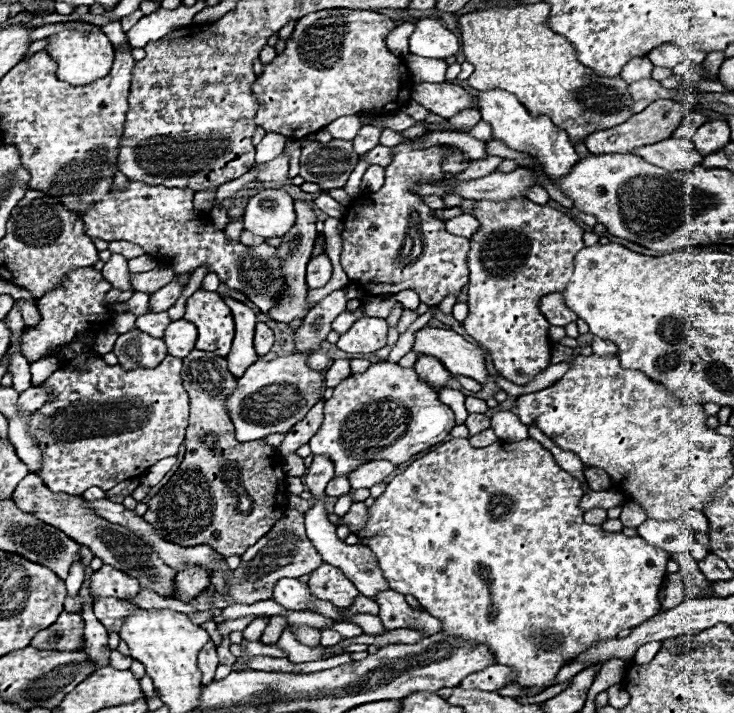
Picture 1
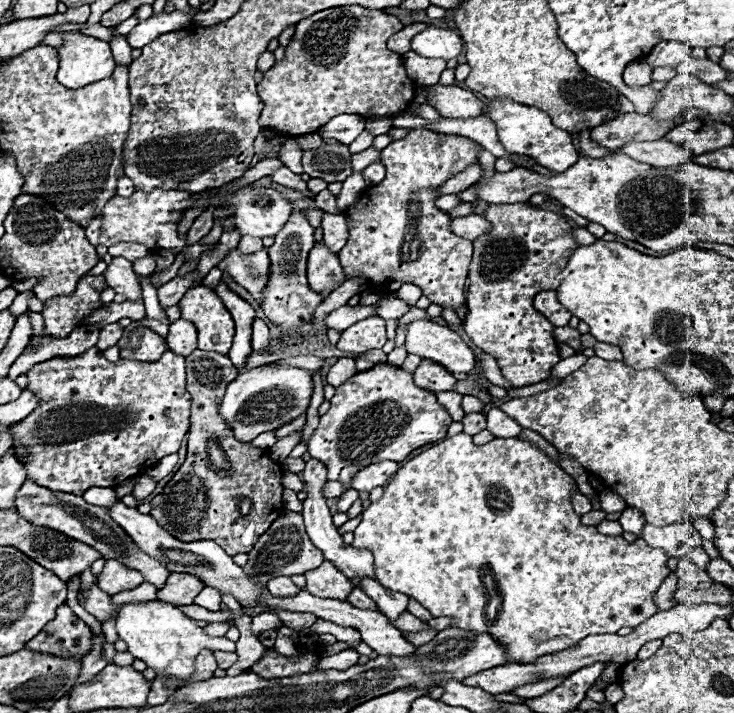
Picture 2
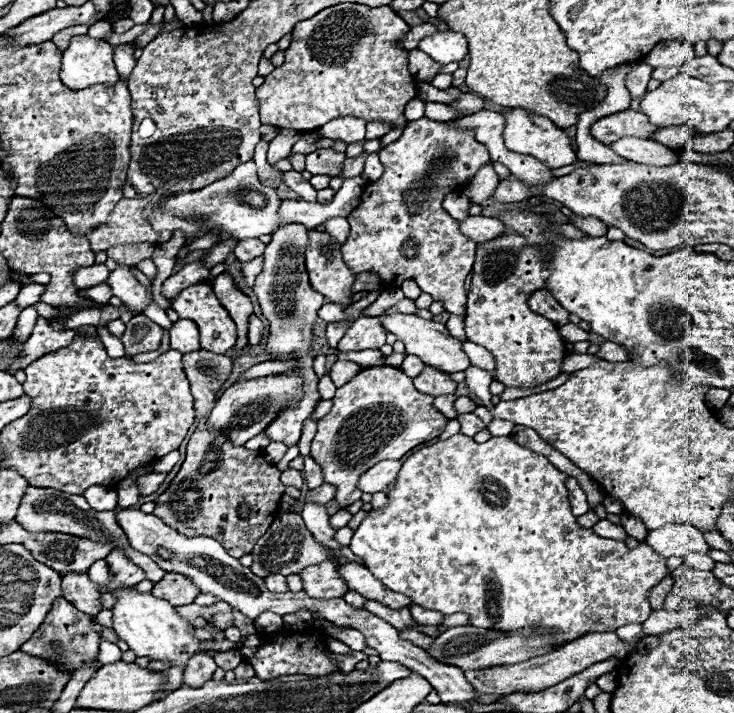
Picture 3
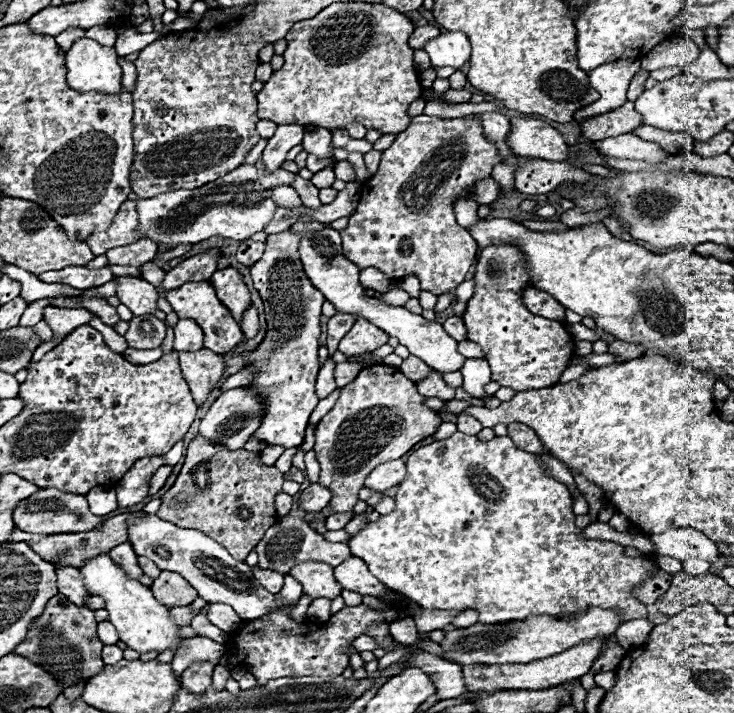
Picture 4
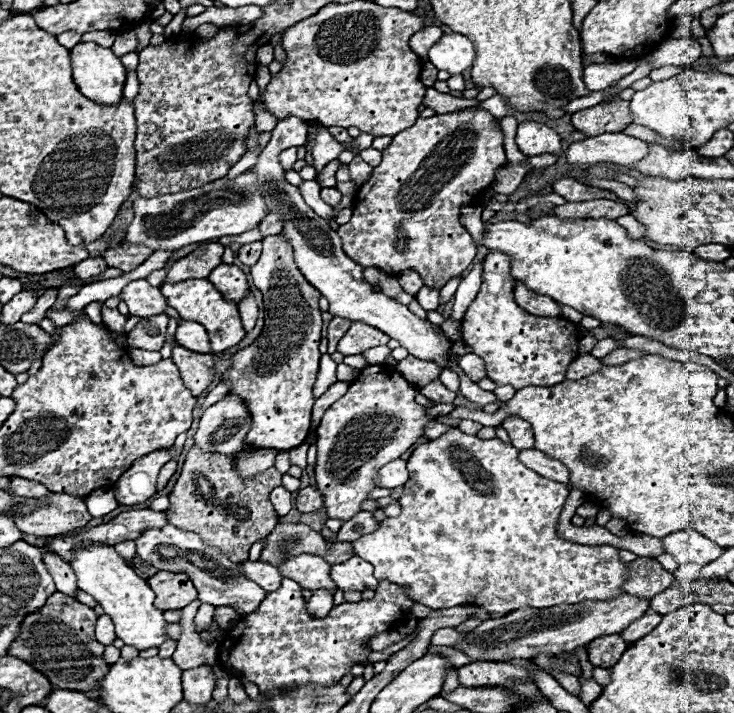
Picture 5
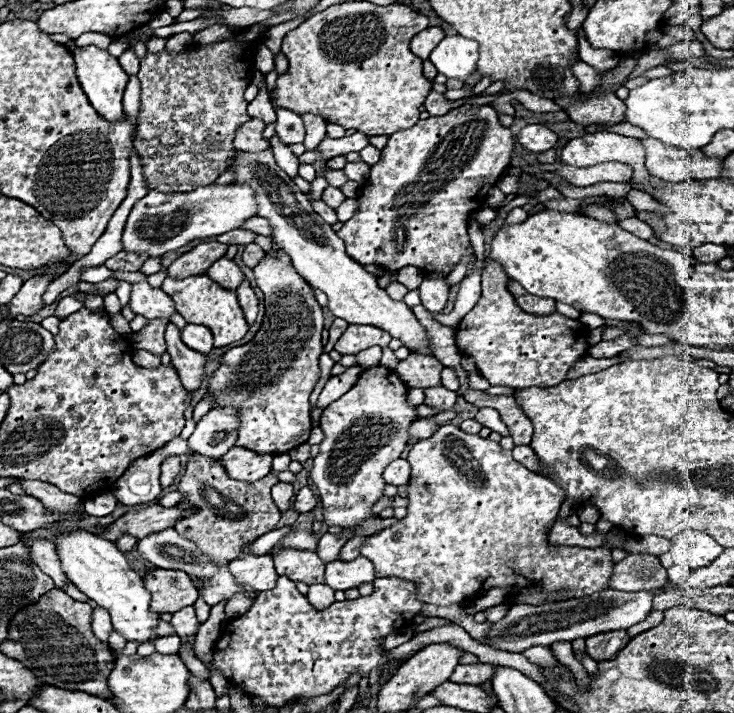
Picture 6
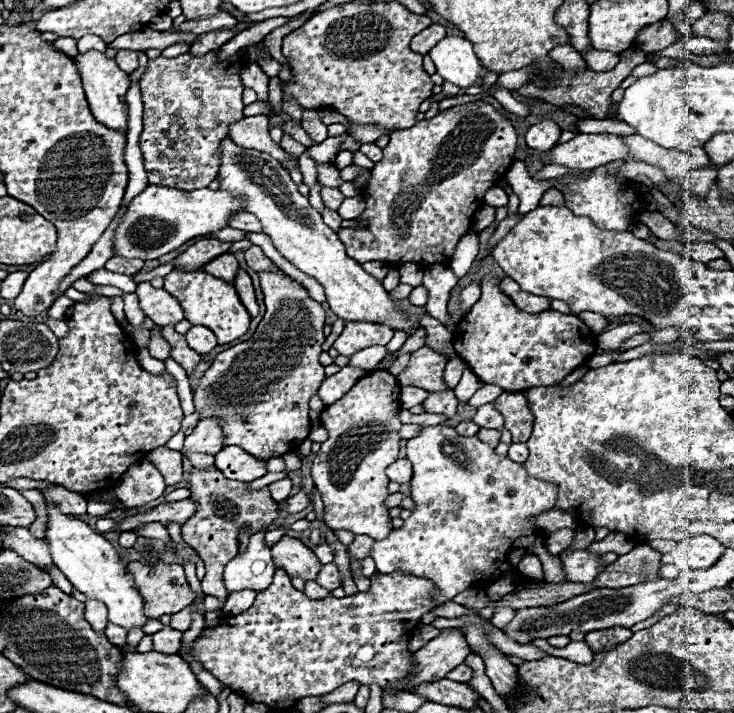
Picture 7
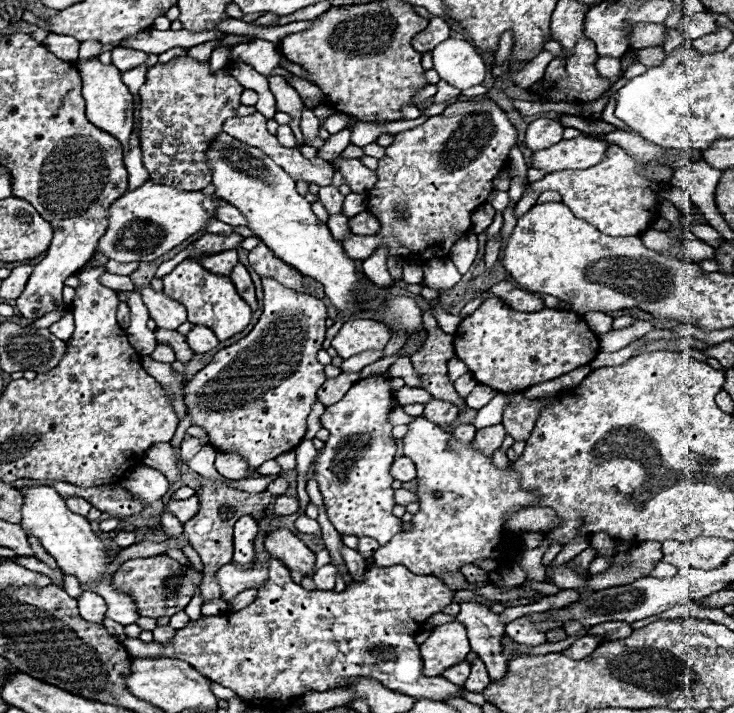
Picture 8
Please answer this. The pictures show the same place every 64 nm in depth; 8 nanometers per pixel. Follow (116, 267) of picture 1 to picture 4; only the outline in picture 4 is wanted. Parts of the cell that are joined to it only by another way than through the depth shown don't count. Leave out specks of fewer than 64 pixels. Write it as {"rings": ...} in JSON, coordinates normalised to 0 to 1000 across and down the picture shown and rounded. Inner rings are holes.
{"rings":[[[161,387],[163,401],[158,407],[158,415],[163,418],[166,426],[172,426],[183,443],[196,443],[196,440],[210,440],[215,435],[215,407],[193,393],[193,390],[174,390],[174,387]]]}

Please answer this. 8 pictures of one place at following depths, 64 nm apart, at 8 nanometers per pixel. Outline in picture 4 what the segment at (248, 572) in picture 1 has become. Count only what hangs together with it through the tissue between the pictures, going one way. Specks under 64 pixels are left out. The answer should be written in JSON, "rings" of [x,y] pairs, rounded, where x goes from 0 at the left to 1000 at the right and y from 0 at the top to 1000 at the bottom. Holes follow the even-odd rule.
{"rings":[[[384,724],[384,727],[379,727],[379,732],[371,741],[365,741],[360,755],[349,766],[349,777],[351,777],[351,794],[368,797],[368,799],[381,799],[384,805],[392,805],[398,794],[403,794],[414,785],[436,785],[450,794],[460,794],[463,788],[469,788],[480,780],[474,771],[474,763],[469,763],[469,760],[452,763],[452,760],[441,757],[436,749],[431,749],[431,743],[425,743],[420,732],[414,732],[411,727],[398,727],[398,724]]]}

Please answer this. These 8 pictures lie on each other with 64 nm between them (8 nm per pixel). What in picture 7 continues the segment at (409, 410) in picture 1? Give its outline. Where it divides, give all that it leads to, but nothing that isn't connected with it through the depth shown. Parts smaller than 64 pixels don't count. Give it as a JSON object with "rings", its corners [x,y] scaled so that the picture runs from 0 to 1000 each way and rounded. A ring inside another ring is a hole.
{"rings":[[[512,519],[490,530],[477,550],[471,550],[460,564],[452,569],[441,572],[436,581],[436,595],[447,603],[447,617],[439,620],[436,634],[428,642],[425,651],[425,670],[431,684],[439,693],[441,710],[444,710],[444,735],[455,743],[474,743],[480,749],[499,749],[510,757],[529,755],[529,749],[537,743],[534,727],[529,721],[529,710],[523,707],[526,698],[531,696],[529,690],[529,668],[523,659],[542,642],[545,631],[545,589],[542,589],[542,575],[545,575],[545,539],[542,533],[529,525],[526,519]]]}

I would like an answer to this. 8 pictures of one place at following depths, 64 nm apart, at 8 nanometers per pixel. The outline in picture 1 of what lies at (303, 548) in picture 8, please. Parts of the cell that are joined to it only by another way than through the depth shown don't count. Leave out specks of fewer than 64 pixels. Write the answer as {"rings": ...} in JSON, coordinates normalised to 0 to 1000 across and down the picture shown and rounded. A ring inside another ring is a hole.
{"rings":[[[439,791],[422,805],[420,825],[431,839],[450,842],[463,853],[474,853],[488,836],[485,822],[466,805],[463,797],[455,797],[450,791]]]}

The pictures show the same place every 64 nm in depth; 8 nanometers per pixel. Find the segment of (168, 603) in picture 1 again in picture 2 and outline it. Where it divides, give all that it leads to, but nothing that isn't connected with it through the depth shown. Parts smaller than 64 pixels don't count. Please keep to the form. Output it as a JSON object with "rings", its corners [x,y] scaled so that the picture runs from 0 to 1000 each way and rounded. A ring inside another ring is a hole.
{"rings":[[[193,816],[183,827],[151,836],[151,842],[154,847],[165,849],[172,844],[199,844],[199,842],[215,842],[215,839],[213,839],[213,825],[204,816]],[[262,847],[262,850],[245,850],[245,856],[253,861],[253,864],[259,864],[259,867],[264,867],[264,870],[278,870],[278,872],[305,872],[308,870],[308,864],[302,864],[300,858],[286,858],[286,856],[281,856],[281,853],[272,853],[272,850],[267,850],[267,847]]]}

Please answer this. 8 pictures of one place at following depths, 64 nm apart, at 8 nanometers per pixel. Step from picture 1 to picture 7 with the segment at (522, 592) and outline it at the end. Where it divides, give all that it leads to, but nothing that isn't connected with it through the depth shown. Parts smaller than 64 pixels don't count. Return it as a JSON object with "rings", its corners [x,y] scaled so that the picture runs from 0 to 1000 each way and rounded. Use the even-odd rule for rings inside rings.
{"rings":[[[578,597],[569,612],[559,614],[556,623],[553,623],[553,642],[564,651],[564,668],[561,668],[561,701],[567,704],[567,715],[561,718],[561,724],[556,729],[550,729],[550,738],[548,741],[537,741],[534,749],[529,749],[526,757],[515,757],[510,763],[510,771],[507,771],[507,783],[512,788],[512,799],[520,802],[520,805],[531,805],[537,799],[548,799],[553,805],[561,805],[561,808],[572,808],[572,811],[586,811],[591,813],[597,830],[594,830],[594,844],[599,847],[608,847],[608,844],[616,844],[616,839],[627,830],[632,830],[635,825],[640,822],[649,822],[651,816],[676,816],[681,808],[703,808],[706,805],[706,788],[725,774],[722,763],[736,752],[736,746],[730,746],[722,735],[722,724],[730,724],[741,715],[749,715],[755,712],[757,707],[757,682],[752,679],[744,679],[738,673],[728,673],[728,670],[719,670],[717,668],[717,659],[706,651],[706,648],[698,648],[692,642],[681,642],[673,637],[673,628],[654,620],[649,612],[646,614],[632,614],[632,612],[624,612],[621,603],[610,600],[610,597]],[[787,771],[787,774],[766,774],[760,780],[768,791],[771,811],[777,816],[807,816],[823,797],[817,797],[815,783],[801,777],[801,771]]]}

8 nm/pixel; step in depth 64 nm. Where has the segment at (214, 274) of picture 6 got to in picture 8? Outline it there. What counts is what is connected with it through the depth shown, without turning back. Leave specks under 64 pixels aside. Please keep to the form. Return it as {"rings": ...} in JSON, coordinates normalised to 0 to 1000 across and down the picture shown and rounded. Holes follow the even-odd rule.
{"rings":[[[305,351],[300,356],[283,356],[283,359],[272,359],[272,370],[281,379],[289,379],[292,384],[305,384],[311,387],[316,381],[316,376],[324,367],[324,356],[322,351]]]}

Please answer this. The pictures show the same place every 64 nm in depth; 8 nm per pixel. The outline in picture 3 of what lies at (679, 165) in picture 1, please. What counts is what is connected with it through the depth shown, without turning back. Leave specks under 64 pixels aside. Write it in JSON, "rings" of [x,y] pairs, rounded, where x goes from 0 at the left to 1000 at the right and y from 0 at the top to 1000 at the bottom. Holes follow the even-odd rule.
{"rings":[[[845,194],[831,202],[831,208],[861,227],[869,230],[883,230],[883,233],[913,233],[926,227],[926,213],[913,210],[910,205],[894,199],[894,196],[880,196],[880,194]]]}

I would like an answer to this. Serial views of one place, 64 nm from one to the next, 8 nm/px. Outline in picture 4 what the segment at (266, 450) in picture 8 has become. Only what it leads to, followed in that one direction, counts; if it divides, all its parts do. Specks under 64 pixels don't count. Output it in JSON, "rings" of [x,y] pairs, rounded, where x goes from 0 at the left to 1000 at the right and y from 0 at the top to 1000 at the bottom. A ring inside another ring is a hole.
{"rings":[[[398,325],[368,328],[362,337],[360,359],[343,373],[341,384],[346,404],[351,404],[360,421],[362,471],[349,491],[332,496],[335,513],[349,516],[343,536],[332,544],[343,544],[357,558],[360,583],[354,600],[343,609],[362,623],[387,628],[406,628],[414,620],[422,578],[433,567],[428,536],[436,519],[433,511],[433,474],[436,443],[441,415],[420,396],[411,370],[406,367],[406,331]]]}

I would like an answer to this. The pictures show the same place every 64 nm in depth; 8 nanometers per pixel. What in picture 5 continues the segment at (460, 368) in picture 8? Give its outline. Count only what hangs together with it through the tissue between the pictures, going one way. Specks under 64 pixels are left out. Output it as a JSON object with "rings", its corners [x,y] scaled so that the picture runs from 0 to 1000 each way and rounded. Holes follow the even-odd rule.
{"rings":[[[605,516],[605,519],[602,519],[602,525],[599,525],[599,536],[602,536],[602,539],[610,544],[610,547],[616,547],[616,550],[624,550],[627,533],[624,533],[624,527],[621,527],[616,519]]]}

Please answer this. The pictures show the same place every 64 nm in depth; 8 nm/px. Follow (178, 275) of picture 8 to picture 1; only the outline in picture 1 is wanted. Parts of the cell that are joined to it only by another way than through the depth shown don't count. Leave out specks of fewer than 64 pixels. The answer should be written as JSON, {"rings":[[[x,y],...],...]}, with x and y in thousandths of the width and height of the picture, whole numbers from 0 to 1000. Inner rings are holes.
{"rings":[[[267,407],[253,421],[251,449],[264,452],[270,460],[270,491],[308,499],[319,474],[319,449],[302,415],[283,407]]]}

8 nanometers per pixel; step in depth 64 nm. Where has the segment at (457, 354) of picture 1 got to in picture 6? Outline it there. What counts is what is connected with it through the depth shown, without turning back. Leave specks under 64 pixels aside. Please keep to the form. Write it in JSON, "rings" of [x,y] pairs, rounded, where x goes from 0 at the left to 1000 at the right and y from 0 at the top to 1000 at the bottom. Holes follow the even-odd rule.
{"rings":[[[373,149],[379,154],[379,177],[376,185],[387,202],[409,202],[414,199],[414,174],[411,165],[403,157],[387,154],[381,149]],[[371,210],[362,213],[319,213],[319,222],[311,227],[311,238],[319,241],[316,258],[338,258],[349,272],[351,303],[362,306],[371,320],[371,334],[395,359],[403,381],[425,404],[436,404],[447,415],[447,432],[455,443],[471,449],[474,454],[504,454],[515,457],[545,474],[553,488],[561,494],[586,496],[583,474],[578,457],[567,449],[561,435],[542,421],[534,421],[526,407],[515,401],[515,390],[496,379],[493,370],[474,362],[469,353],[469,339],[458,325],[441,314],[441,309],[425,295],[420,278],[398,255],[398,250],[379,236]]]}

